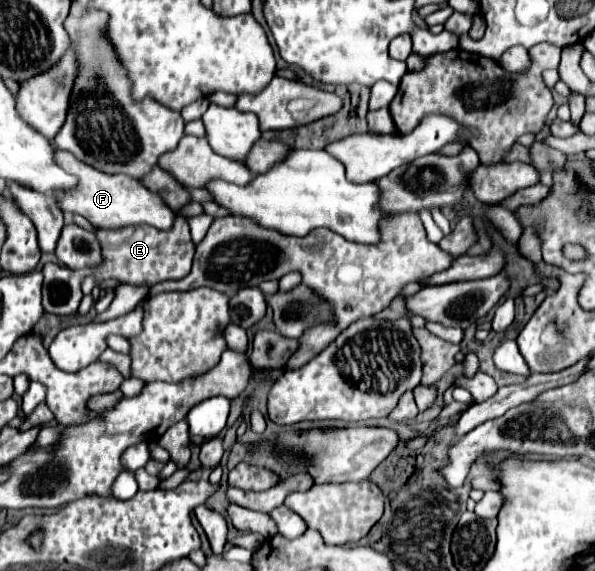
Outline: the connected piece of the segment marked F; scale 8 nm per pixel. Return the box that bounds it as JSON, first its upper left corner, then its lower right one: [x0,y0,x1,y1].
[56,151,176,231]

